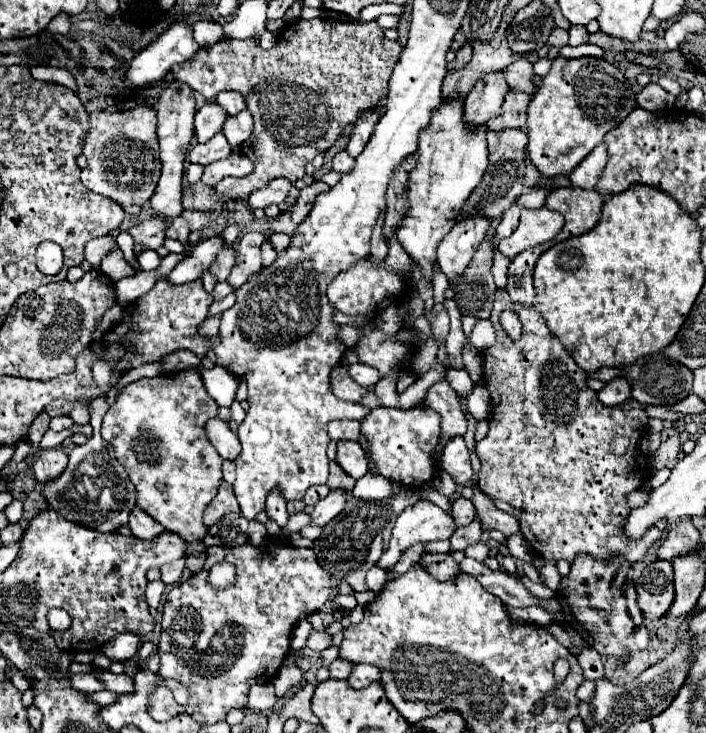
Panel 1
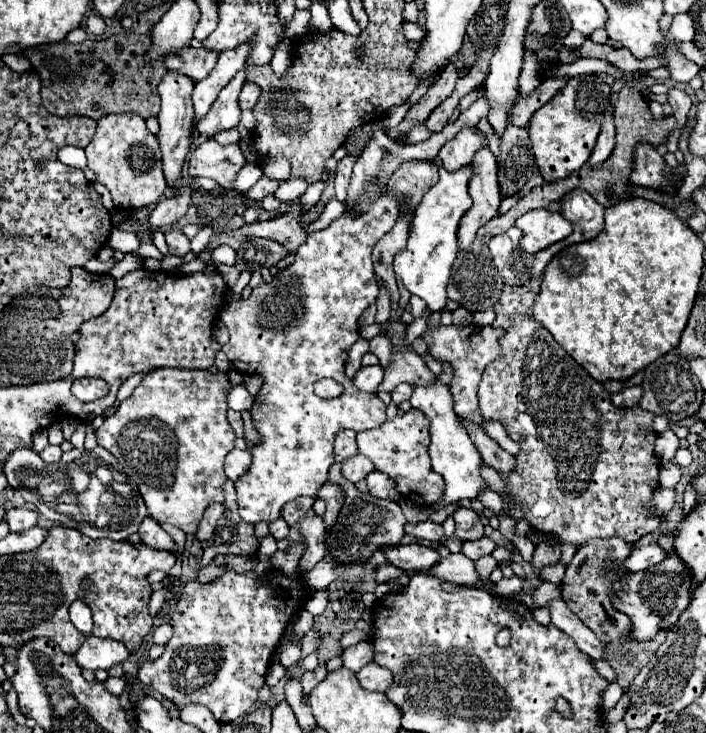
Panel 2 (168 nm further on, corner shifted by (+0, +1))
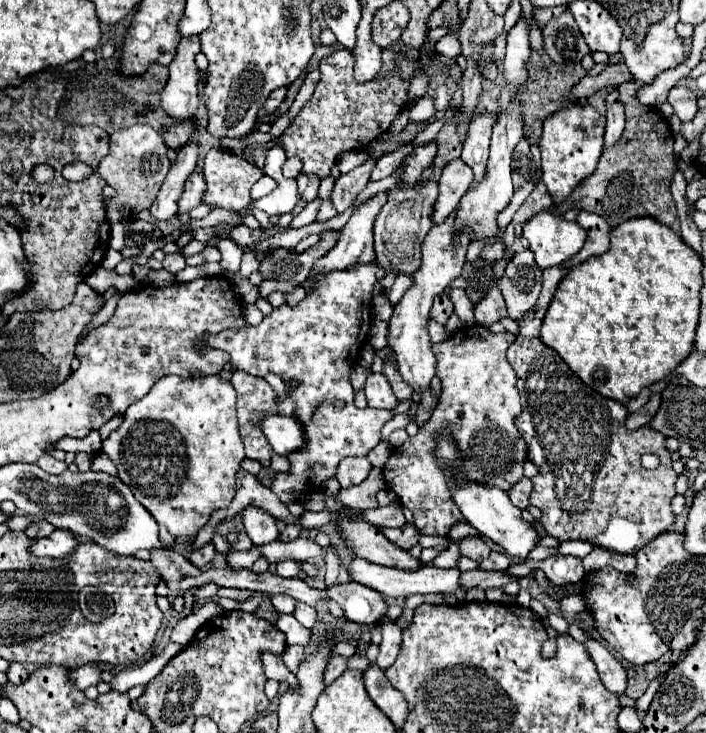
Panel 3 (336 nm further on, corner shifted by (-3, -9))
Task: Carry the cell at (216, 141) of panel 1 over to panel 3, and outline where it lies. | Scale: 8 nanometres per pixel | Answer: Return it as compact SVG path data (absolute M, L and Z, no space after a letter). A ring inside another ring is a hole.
M210 150L204 158L202 174L204 174L204 180L206 180L206 192L204 192L202 202L210 204L212 208L220 206L220 208L226 208L226 210L232 210L232 212L240 212L240 210L250 206L250 202L252 202L250 188L262 176L262 170L252 166L248 160L244 160L236 154L222 152L222 150Z

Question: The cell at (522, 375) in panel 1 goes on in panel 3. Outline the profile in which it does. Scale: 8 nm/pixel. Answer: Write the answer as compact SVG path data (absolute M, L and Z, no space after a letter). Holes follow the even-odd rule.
M562 266L546 268L542 272L542 292L538 296L538 302L518 320L520 334L516 334L514 342L508 346L508 362L518 374L518 390L522 398L522 412L516 416L516 428L528 446L528 458L538 468L536 478L532 478L534 490L530 494L530 504L542 510L540 524L544 526L546 534L554 536L560 542L584 540L598 548L622 554L636 554L652 538L672 528L674 514L670 508L670 500L676 494L674 482L678 474L672 468L672 452L666 448L664 434L658 434L658 430L650 426L628 430L624 424L628 414L626 406L588 388L568 368L558 352L548 348L540 340L542 318L564 274L566 270ZM648 452L660 456L660 466L654 470L646 470L640 464L640 458Z

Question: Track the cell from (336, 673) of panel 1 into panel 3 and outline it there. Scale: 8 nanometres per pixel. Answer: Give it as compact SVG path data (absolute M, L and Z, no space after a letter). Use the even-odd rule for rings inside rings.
M384 620L382 624L394 624L394 626L384 626L382 628L382 644L380 644L380 654L376 658L376 664L386 670L388 666L394 664L398 650L400 650L400 642L402 642L402 628L394 622L394 620Z

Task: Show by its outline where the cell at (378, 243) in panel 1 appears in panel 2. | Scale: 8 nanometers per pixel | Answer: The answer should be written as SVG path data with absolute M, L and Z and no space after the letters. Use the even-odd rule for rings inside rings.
M381 290L379 298L377 298L377 316L375 316L375 322L383 324L383 322L389 320L389 316L391 316L391 312L389 312L389 294L385 290Z

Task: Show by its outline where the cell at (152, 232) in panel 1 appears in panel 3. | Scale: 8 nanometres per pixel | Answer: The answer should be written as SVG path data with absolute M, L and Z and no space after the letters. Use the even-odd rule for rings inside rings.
M202 172L190 174L190 182L186 182L186 190L178 200L178 214L188 214L192 208L196 208L202 202L204 188L206 188L206 182L202 178Z

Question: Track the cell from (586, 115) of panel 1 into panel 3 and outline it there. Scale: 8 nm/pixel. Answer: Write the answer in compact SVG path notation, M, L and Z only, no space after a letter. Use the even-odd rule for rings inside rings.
M574 104L570 108L562 108L550 114L544 120L542 136L540 136L540 152L542 152L542 182L546 184L554 204L562 202L578 186L578 182L590 176L596 170L598 158L604 148L604 114L588 104Z

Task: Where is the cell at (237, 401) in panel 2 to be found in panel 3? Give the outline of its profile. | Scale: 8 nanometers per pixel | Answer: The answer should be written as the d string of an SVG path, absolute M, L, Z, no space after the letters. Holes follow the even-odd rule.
M266 414L256 426L264 432L274 452L286 456L290 450L298 450L302 446L302 426L294 422L294 418L280 414Z

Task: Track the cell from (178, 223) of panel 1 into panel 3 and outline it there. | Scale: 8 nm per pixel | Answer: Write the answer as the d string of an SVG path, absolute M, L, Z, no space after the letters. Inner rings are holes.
M166 254L166 258L164 258L162 266L164 266L168 272L178 274L180 270L184 270L184 268L186 268L186 258L184 258L182 254Z

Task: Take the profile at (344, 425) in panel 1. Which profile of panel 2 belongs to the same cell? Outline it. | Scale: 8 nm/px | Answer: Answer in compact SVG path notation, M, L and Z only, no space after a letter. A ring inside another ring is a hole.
M341 430L335 438L335 462L343 462L357 454L357 442L353 430Z

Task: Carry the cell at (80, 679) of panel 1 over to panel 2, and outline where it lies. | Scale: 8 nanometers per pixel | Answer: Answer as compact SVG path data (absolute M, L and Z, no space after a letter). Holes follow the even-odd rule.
M129 676L109 678L109 680L105 682L105 688L107 688L111 694L115 694L115 696L121 696L121 692L123 692L123 688L125 688L125 684L127 684L127 682L133 682L133 678L129 678Z

